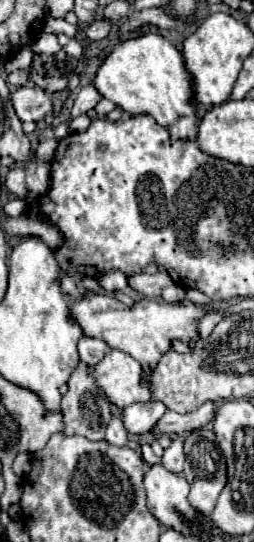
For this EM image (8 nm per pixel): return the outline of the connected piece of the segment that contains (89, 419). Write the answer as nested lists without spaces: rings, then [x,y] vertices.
[[[78,364],[76,370],[72,372],[70,380],[68,380],[68,392],[62,396],[62,414],[64,414],[64,434],[66,436],[84,436],[88,440],[102,440],[104,438],[104,430],[106,424],[110,420],[110,400],[106,400],[106,394],[98,388],[94,374],[92,374],[92,366],[88,364]]]

